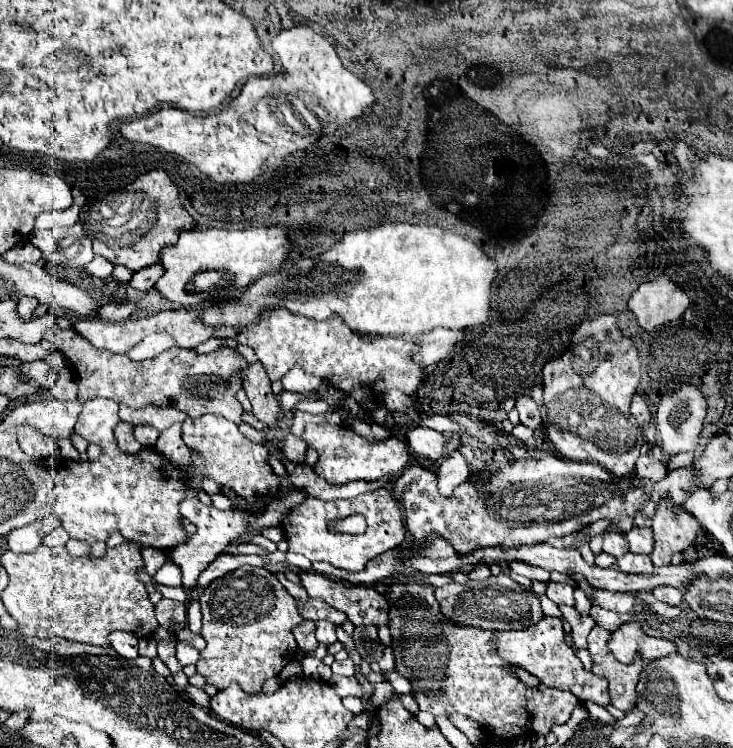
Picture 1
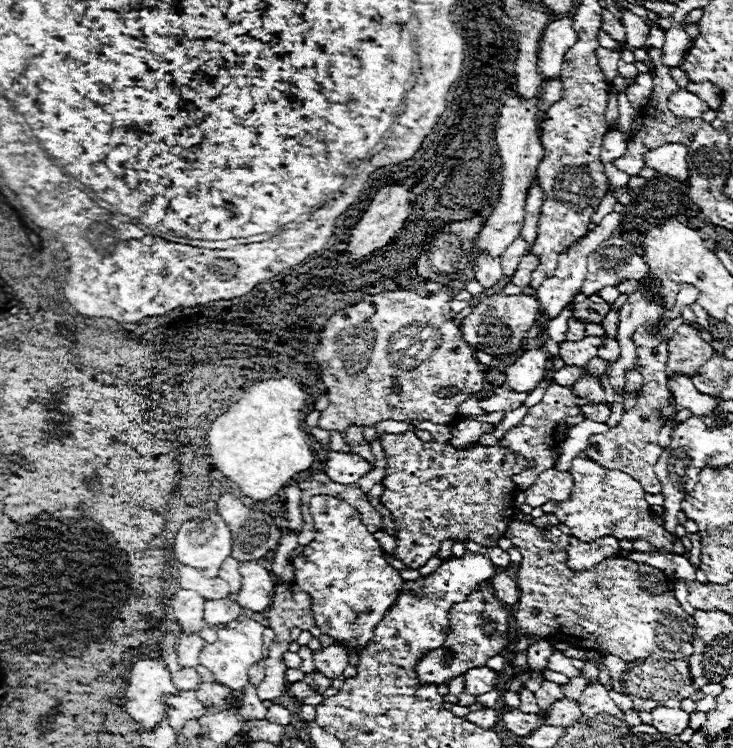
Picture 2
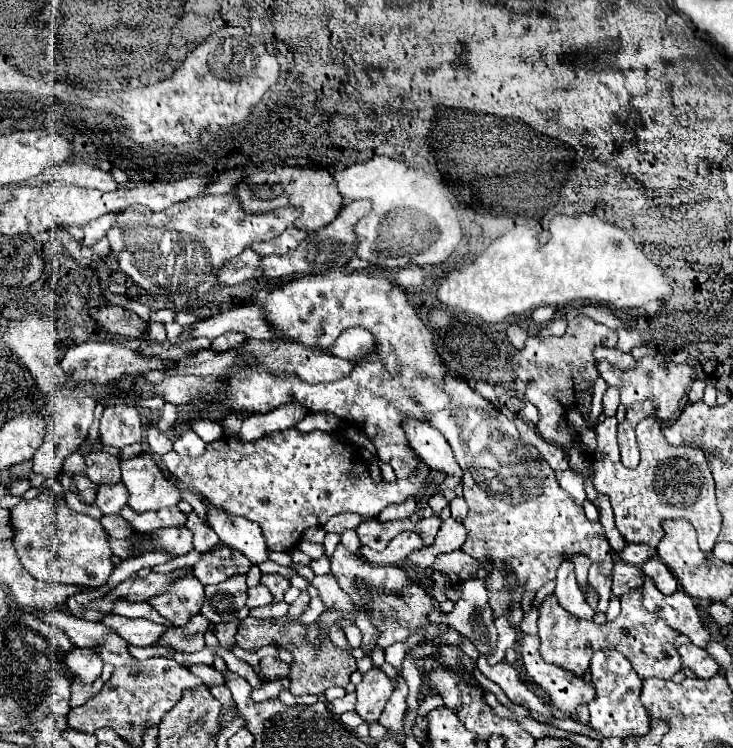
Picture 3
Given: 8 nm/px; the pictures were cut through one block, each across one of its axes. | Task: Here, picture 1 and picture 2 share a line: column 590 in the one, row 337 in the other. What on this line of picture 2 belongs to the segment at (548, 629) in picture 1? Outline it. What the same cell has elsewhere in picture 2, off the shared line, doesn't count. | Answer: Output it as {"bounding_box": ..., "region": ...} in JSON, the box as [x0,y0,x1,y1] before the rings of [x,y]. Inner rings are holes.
{"bounding_box":[665,324,716,378],"region":[[[682,324],[668,342],[665,372],[668,377],[681,373],[691,378],[714,354],[716,350],[706,340],[702,340],[694,328]]]}

